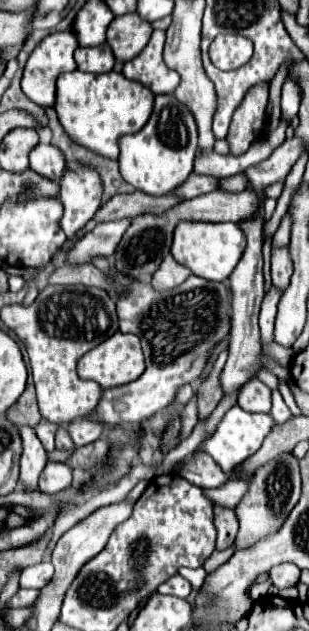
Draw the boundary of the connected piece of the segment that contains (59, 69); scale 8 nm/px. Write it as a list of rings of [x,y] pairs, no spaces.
[[[65,30],[65,32],[55,32],[45,36],[37,48],[31,52],[25,70],[23,70],[23,80],[21,80],[21,88],[25,92],[27,98],[31,98],[33,102],[37,102],[39,106],[47,108],[55,104],[55,80],[59,74],[63,72],[71,72],[75,70],[75,60],[73,60],[73,52],[77,50],[77,38],[73,32]]]

